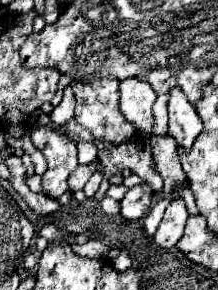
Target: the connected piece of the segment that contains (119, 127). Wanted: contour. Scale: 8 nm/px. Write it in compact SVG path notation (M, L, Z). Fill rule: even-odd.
M107 77L95 83L75 83L73 85L75 99L77 99L77 109L75 109L75 121L87 127L95 139L103 141L113 141L113 143L125 143L137 135L135 125L129 123L123 113L119 111L119 79L117 77Z

